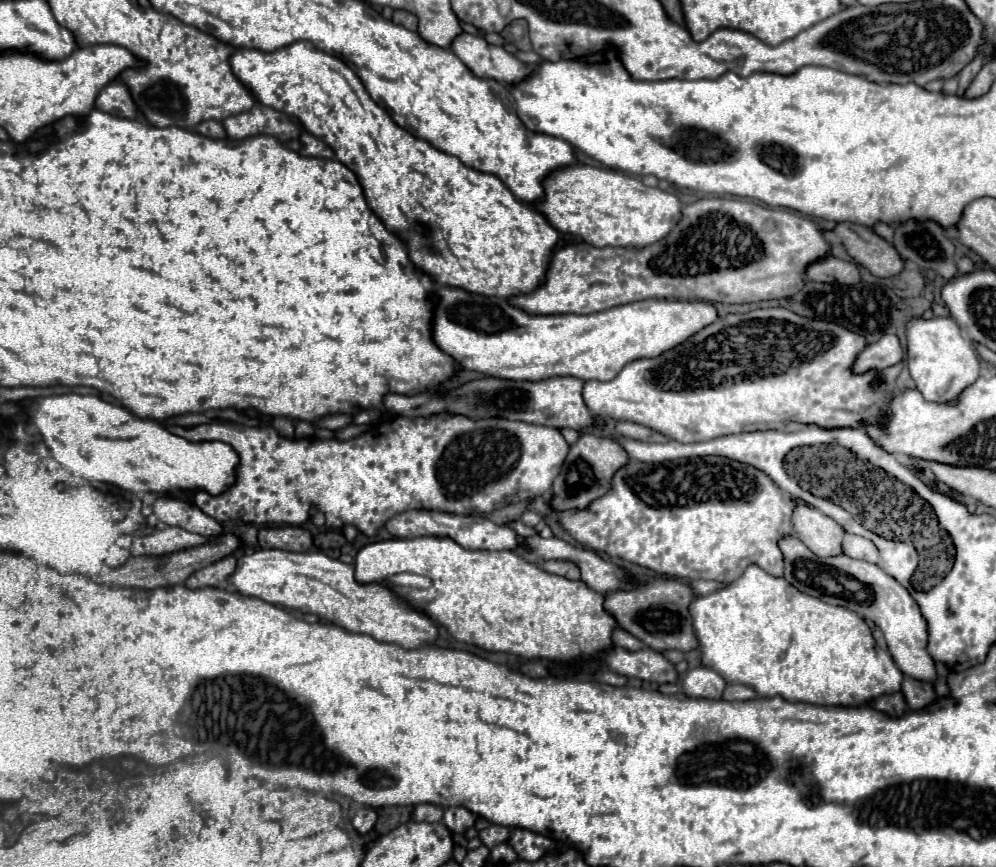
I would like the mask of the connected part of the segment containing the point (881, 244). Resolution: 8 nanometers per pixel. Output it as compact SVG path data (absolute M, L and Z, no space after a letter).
M840 222L834 226L834 234L842 240L846 252L864 266L870 274L878 278L888 278L890 274L896 276L904 268L904 260L896 256L896 248L882 240L872 228Z

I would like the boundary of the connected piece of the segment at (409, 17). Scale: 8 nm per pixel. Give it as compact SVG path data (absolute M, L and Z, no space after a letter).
M396 10L394 12L394 18L392 18L396 24L408 28L408 30L416 30L418 28L418 18L406 10Z

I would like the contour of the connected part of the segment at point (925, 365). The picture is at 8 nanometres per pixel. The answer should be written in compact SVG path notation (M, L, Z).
M916 316L906 322L908 370L926 400L952 400L976 376L980 376L980 360L970 340L962 338L958 324L946 316Z

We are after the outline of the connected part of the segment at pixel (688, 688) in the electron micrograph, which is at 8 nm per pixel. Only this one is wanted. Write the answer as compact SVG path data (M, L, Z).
M704 666L688 670L682 680L684 694L694 696L694 698L720 700L724 688L726 688L724 678L716 676L716 672L712 672L712 668L704 668Z

